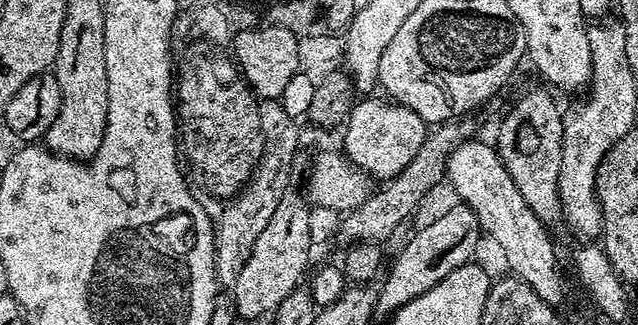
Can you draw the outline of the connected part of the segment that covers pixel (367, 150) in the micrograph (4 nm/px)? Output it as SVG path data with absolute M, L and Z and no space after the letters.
M375 98L360 99L348 112L342 129L341 151L355 167L382 182L392 180L401 174L401 170L405 170L405 166L409 166L409 162L413 162L417 150L421 150L421 142L425 142L429 125L416 112L409 110L409 106L394 103L387 98L371 99Z

